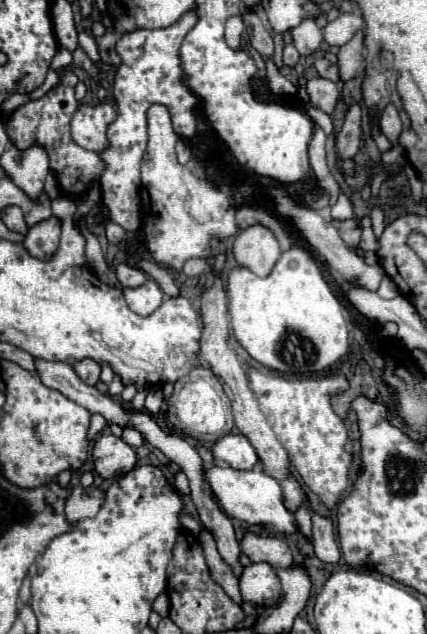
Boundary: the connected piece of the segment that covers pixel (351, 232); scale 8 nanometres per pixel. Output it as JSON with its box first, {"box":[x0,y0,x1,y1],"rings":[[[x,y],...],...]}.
{"box":[335,219,361,249],"rings":[[[353,219],[349,221],[341,221],[341,223],[335,223],[335,225],[341,225],[337,231],[341,235],[341,239],[349,245],[349,247],[355,247],[357,249],[357,243],[361,239],[361,229],[357,227],[357,223]]]}

